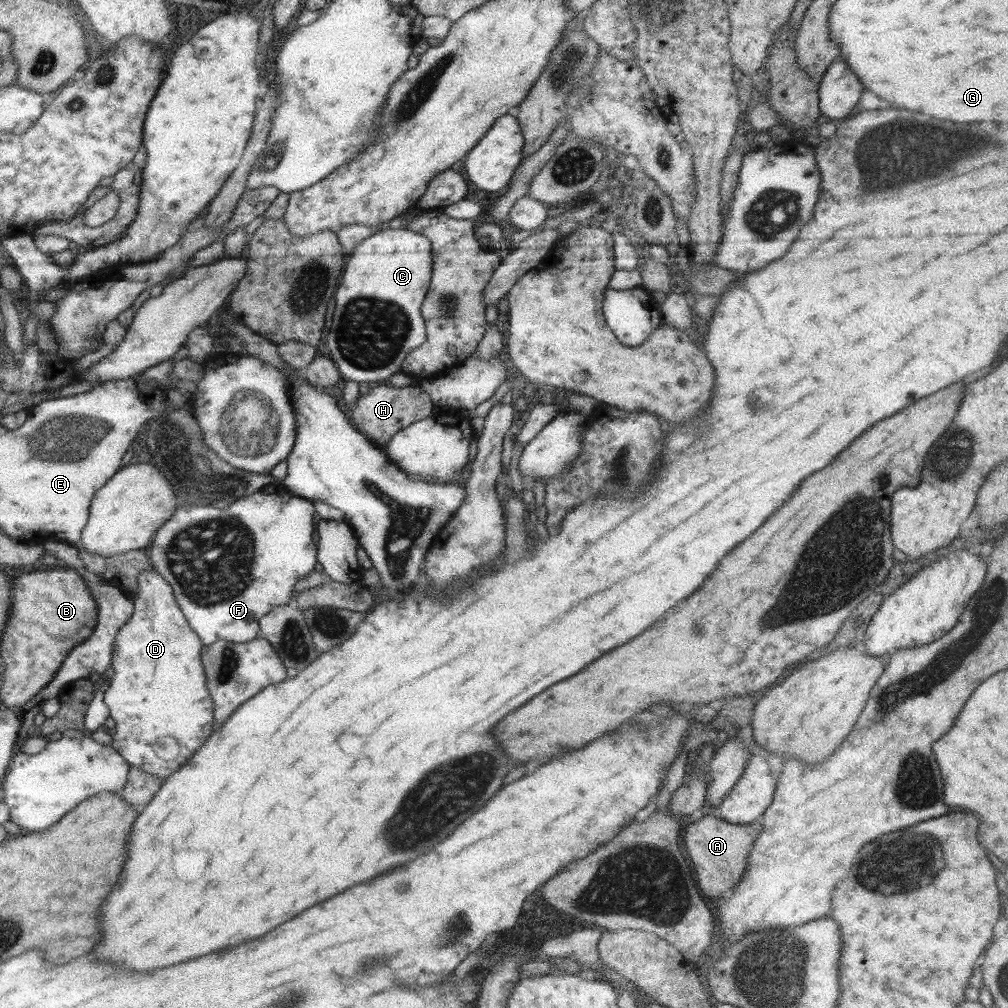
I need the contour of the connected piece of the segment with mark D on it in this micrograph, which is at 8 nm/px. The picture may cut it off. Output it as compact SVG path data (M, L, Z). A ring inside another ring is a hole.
M154 569L138 573L138 591L132 597L134 612L126 624L118 629L114 645L116 649L111 658L114 675L103 699L109 708L109 716L116 722L111 747L114 748L129 766L134 766L147 774L158 775L162 782L186 764L198 748L209 738L213 730L214 702L206 688L206 674L200 660L203 644L198 635L190 628L179 604L173 595L168 581ZM172 737L180 750L170 750L170 760L158 754L166 748L158 748L156 742Z

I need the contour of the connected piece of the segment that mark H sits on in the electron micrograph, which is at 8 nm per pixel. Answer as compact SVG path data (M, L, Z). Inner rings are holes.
M379 383L370 385L370 390L365 396L359 396L354 409L348 411L348 416L364 436L379 447L383 447L405 426L433 416L434 408L430 396L420 386L413 384L396 388L389 383Z

